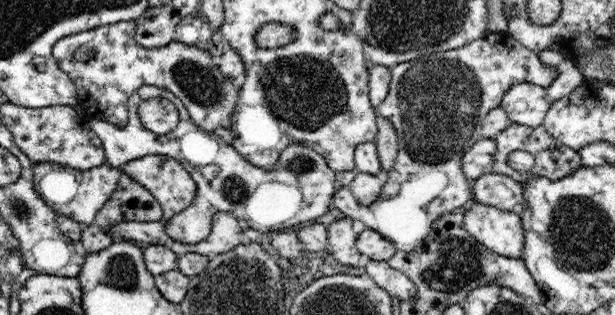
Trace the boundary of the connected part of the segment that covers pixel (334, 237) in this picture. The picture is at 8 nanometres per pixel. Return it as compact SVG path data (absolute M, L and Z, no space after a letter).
M346 216L335 220L327 226L328 243L331 246L331 257L343 265L357 266L361 252L357 249L357 233L353 231L353 221Z

